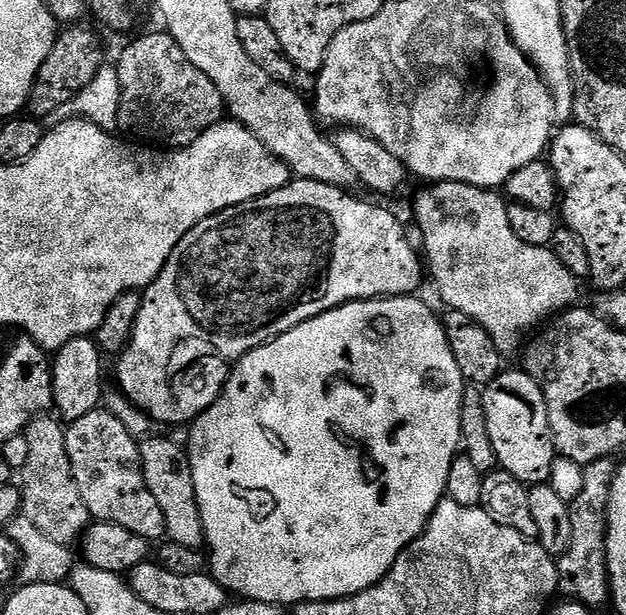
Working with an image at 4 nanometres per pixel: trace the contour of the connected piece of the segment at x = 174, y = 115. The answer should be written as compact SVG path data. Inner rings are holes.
M168 31L160 32L134 36L134 41L122 51L121 58L115 61L121 88L117 129L134 142L176 151L195 143L195 139L199 139L212 125L222 120L221 113L223 117L226 112L225 100L219 95L219 87L215 87L215 83L211 83L211 79L207 79L207 75L203 75L203 71L199 71L191 59L187 59L187 55L183 55L183 47L175 43L173 36Z

